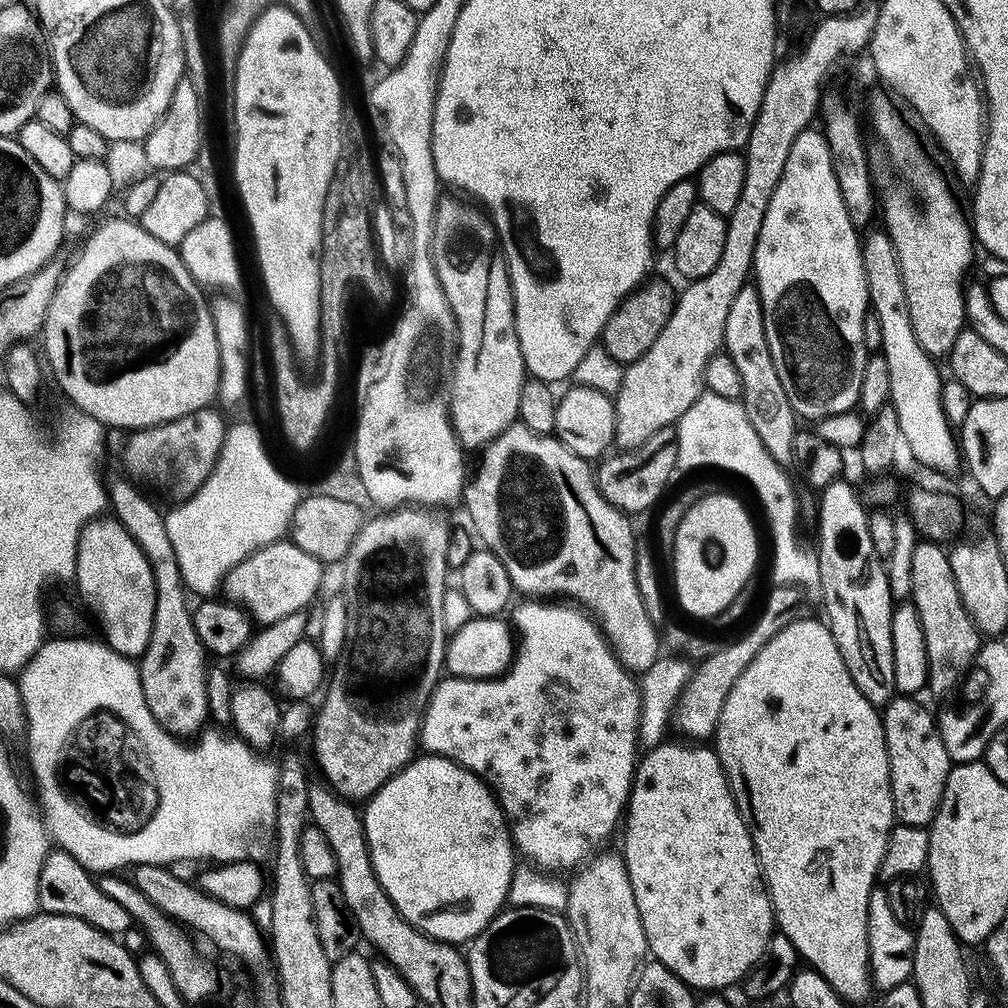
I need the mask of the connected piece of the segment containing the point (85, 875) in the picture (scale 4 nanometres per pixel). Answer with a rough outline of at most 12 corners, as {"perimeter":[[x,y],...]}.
{"perimeter":[[62,846],[45,851],[40,912],[82,918],[113,938],[133,931],[119,902]]}

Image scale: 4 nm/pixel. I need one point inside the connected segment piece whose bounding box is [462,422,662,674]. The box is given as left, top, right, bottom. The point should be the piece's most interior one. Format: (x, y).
(534, 504)

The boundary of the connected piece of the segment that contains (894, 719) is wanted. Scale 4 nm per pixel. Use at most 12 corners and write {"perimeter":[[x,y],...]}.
{"perimeter":[[882,712],[895,819],[936,816],[954,761],[937,717]]}

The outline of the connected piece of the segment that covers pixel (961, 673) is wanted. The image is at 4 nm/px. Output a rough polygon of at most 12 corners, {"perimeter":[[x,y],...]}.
{"perimeter":[[914,546],[910,602],[926,634],[929,693],[963,685],[980,653],[948,552]]}

